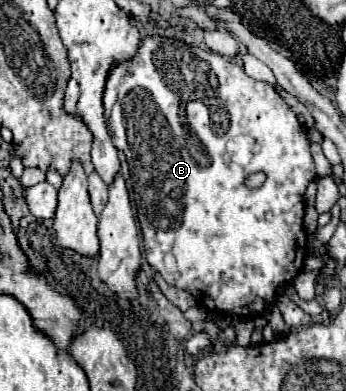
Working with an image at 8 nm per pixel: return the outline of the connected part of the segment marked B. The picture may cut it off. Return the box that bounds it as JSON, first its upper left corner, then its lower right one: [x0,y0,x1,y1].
[104,35,316,319]

